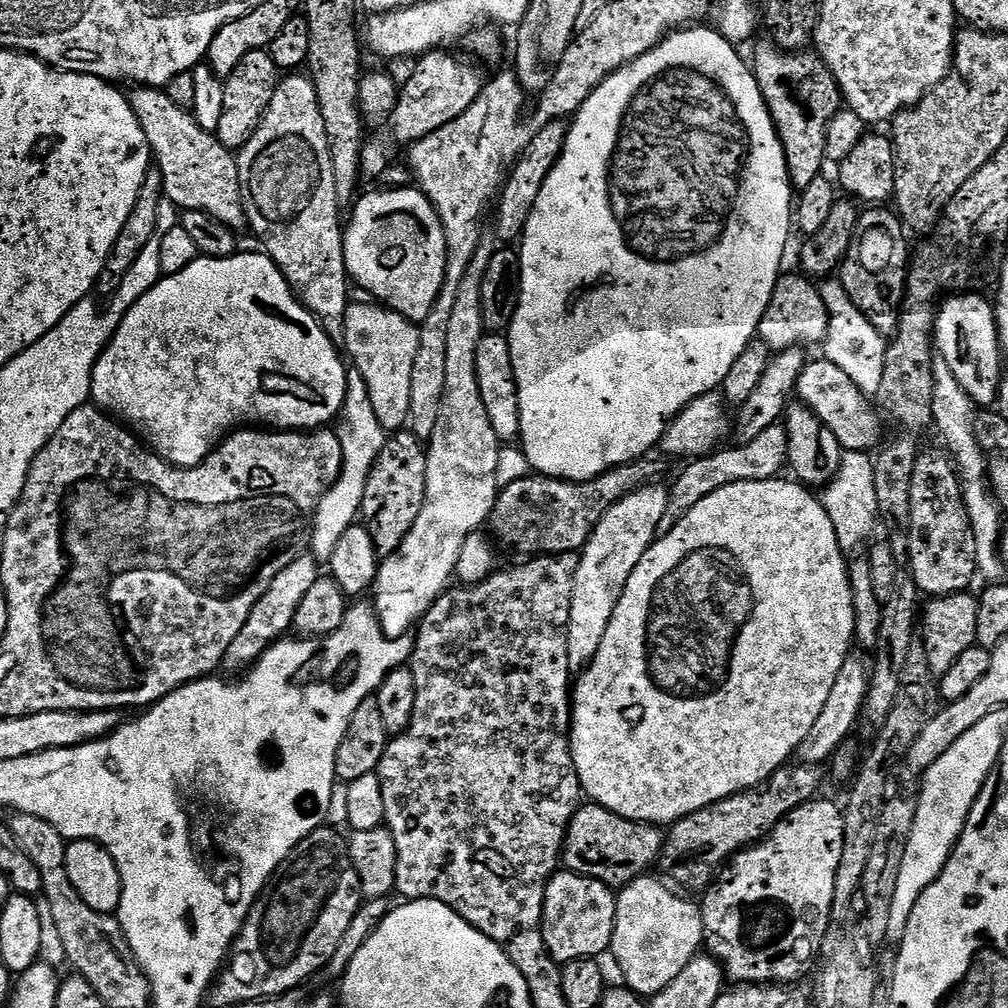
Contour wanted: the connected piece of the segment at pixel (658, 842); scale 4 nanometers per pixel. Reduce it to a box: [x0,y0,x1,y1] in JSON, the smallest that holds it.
[562,803,666,890]

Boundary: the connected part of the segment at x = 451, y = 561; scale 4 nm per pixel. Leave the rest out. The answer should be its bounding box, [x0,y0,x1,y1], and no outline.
[374,238,502,638]

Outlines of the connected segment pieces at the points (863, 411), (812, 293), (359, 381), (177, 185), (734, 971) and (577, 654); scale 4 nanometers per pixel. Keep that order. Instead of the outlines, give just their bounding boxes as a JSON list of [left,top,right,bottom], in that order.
[[794,358,881,452],[758,275,829,354],[310,368,386,564],[128,86,246,230],[700,798,844,986],[568,482,670,669]]

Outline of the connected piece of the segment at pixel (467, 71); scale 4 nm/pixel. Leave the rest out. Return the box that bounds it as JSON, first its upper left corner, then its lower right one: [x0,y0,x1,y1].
[387,50,486,146]

